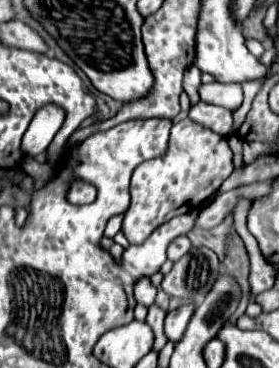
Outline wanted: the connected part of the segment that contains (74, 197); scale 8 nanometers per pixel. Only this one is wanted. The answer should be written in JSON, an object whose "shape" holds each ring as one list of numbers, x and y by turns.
{"shape":[[73,182,67,193,67,200,73,204,89,204,95,200,95,188,85,182]]}

